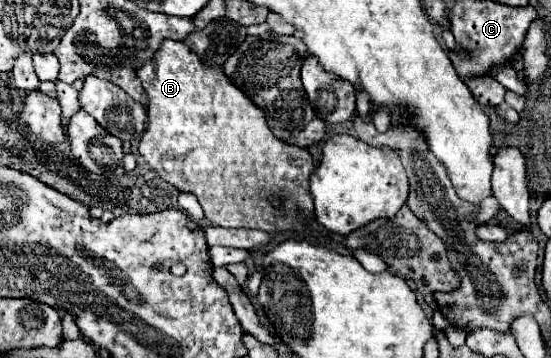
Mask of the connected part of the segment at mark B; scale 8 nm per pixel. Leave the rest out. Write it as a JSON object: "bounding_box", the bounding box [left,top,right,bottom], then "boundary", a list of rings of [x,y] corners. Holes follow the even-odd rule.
{"bounding_box":[137,39,315,233],"boundary":[[[167,39],[167,43],[159,47],[159,53],[147,61],[137,75],[149,95],[149,125],[141,135],[139,153],[161,179],[179,191],[191,191],[197,195],[207,223],[219,227],[265,229],[269,233],[307,229],[315,219],[309,193],[309,175],[313,171],[311,153],[297,145],[279,141],[271,133],[263,109],[229,83],[221,69],[205,67],[181,41]],[[271,199],[279,199],[279,207],[275,207]]]}

